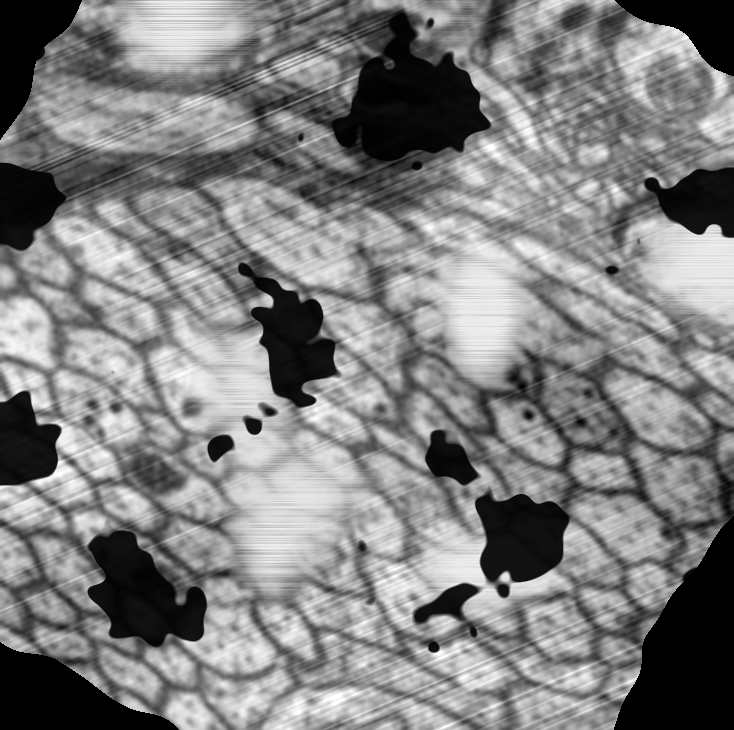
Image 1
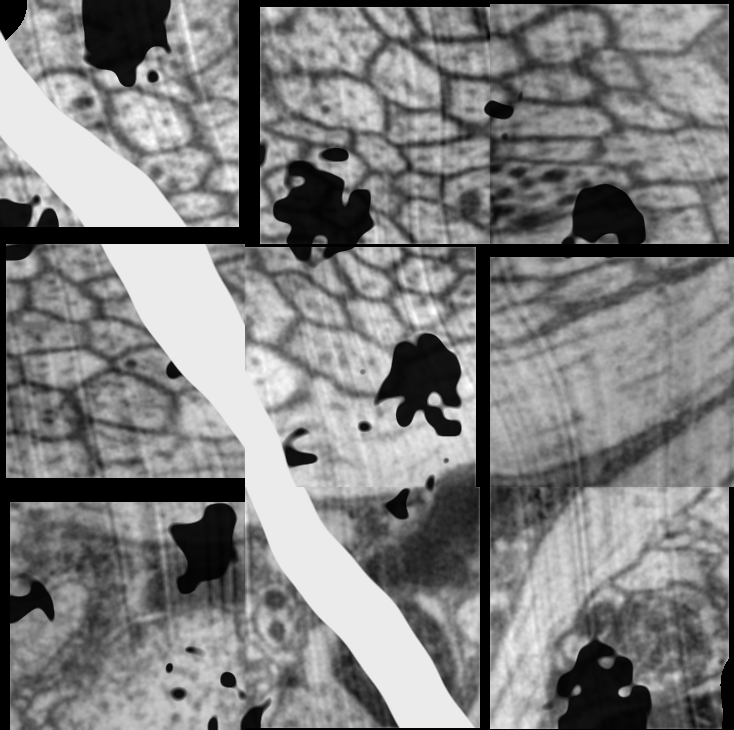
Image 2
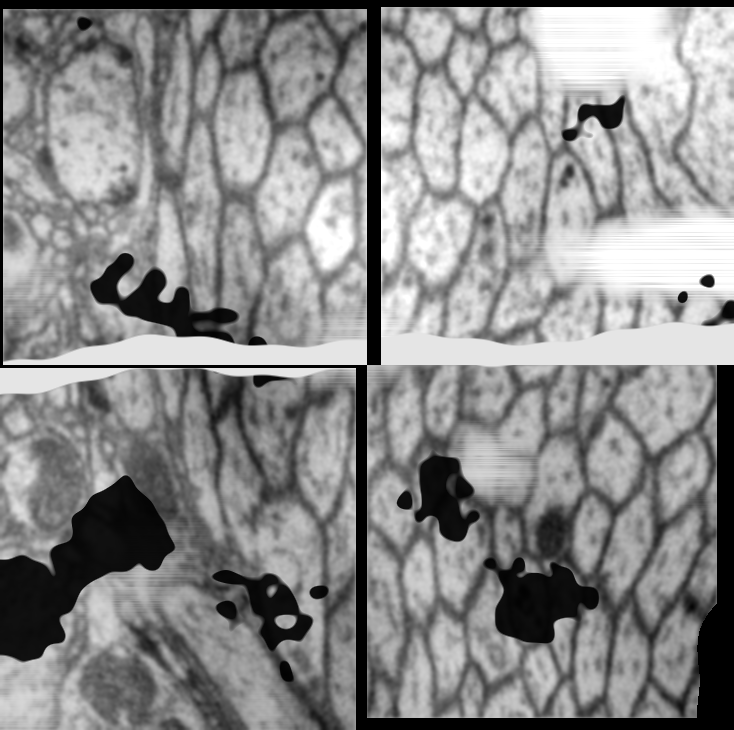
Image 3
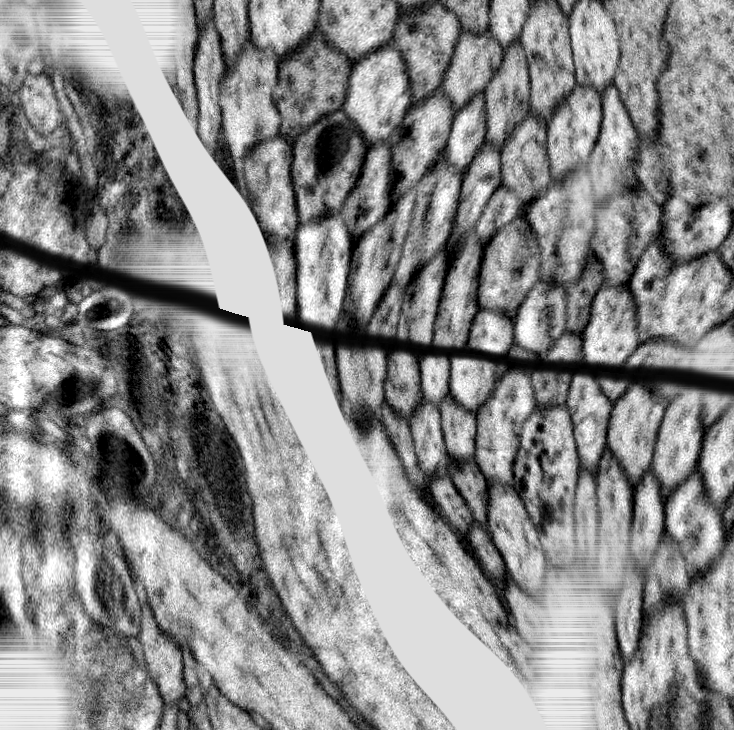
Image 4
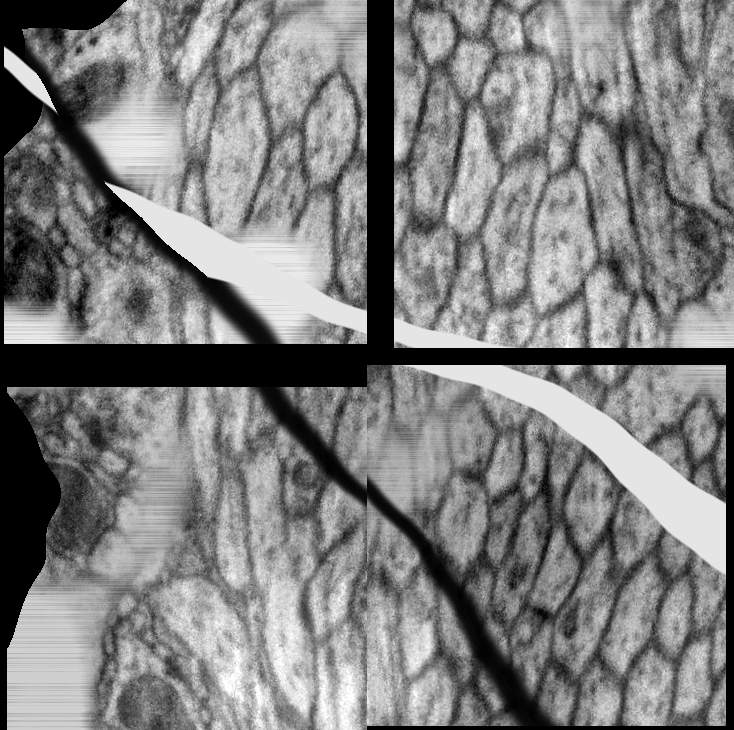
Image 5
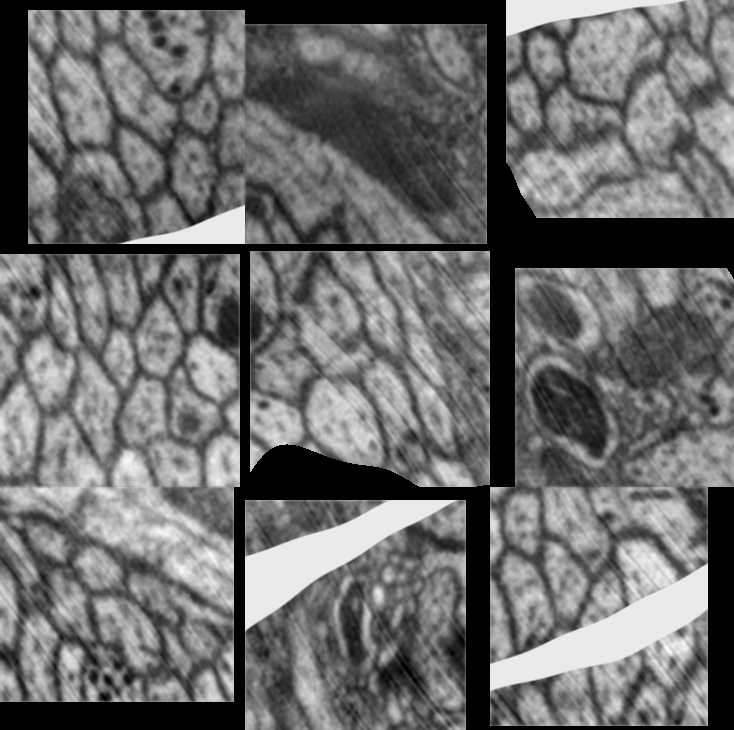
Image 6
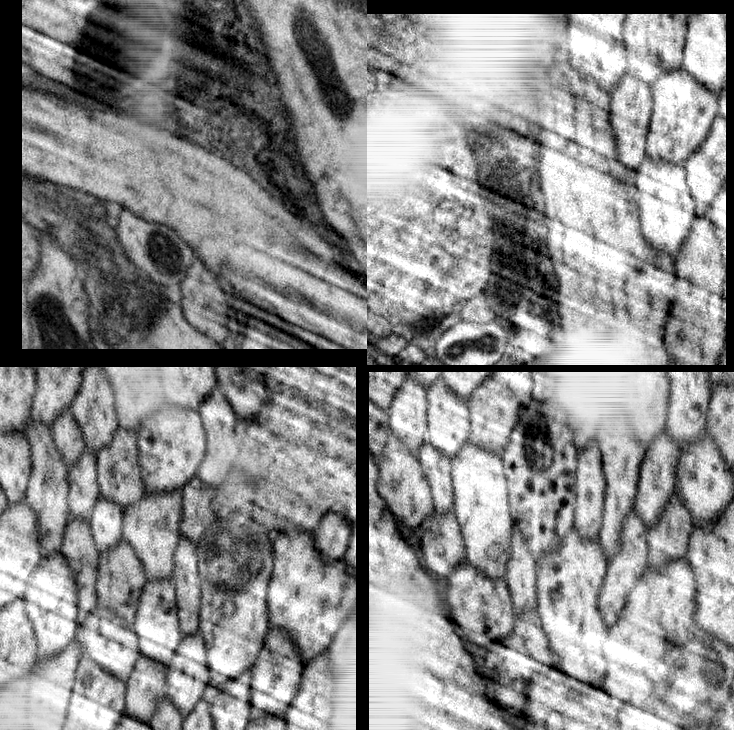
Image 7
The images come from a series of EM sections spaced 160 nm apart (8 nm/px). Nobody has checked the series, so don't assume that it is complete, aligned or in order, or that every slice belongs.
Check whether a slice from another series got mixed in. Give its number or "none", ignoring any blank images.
none

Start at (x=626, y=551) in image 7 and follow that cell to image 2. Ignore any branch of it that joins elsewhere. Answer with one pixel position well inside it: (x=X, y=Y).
(x=635, y=109)

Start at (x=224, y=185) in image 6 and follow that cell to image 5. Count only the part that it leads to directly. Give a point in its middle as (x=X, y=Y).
(x=504, y=471)

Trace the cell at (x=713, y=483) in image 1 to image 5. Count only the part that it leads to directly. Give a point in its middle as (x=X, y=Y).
(x=302, y=54)

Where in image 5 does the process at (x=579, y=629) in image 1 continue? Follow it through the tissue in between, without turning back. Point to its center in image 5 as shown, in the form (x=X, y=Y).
(x=519, y=93)

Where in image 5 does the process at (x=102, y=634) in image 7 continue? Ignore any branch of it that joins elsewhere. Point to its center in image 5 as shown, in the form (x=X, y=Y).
(x=463, y=525)

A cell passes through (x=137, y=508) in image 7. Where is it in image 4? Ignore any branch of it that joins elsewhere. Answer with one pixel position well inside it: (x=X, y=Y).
(x=564, y=215)

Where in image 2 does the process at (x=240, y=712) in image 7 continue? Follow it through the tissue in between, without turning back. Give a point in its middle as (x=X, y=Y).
(x=429, y=126)

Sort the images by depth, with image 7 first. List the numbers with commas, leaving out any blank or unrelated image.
7, 2, 4, 6, 1, 3, 5

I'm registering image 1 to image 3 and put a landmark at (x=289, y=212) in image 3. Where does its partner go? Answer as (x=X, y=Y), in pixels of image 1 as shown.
(x=530, y=377)

